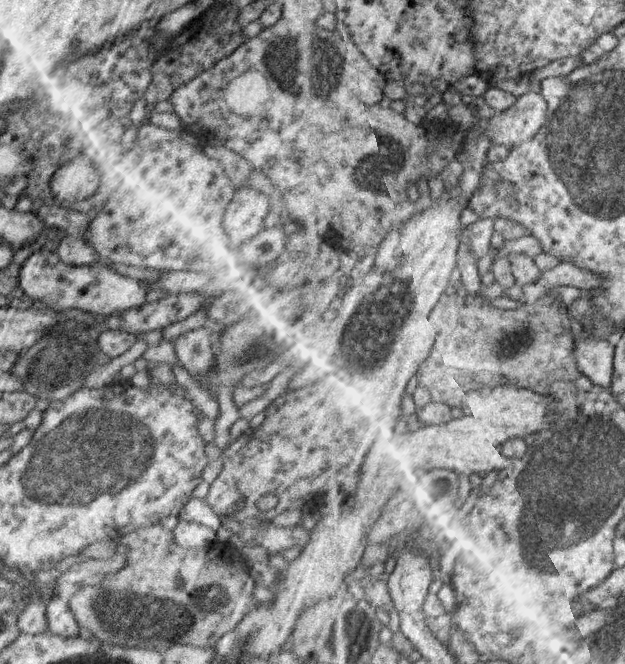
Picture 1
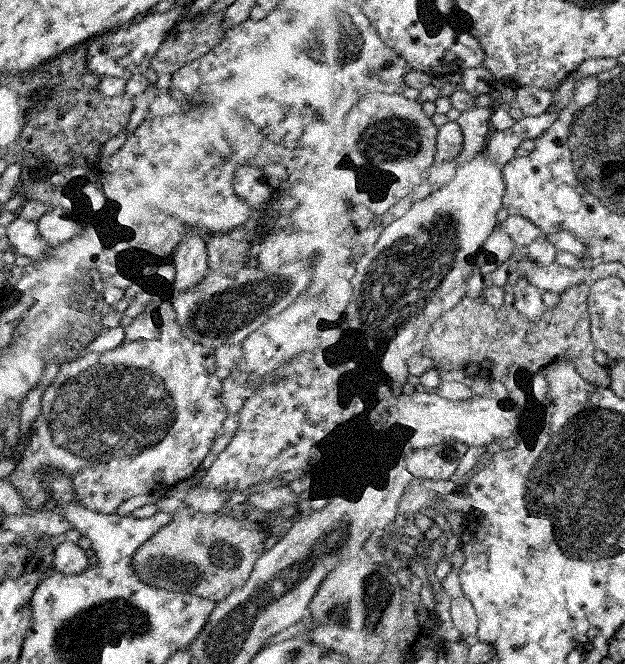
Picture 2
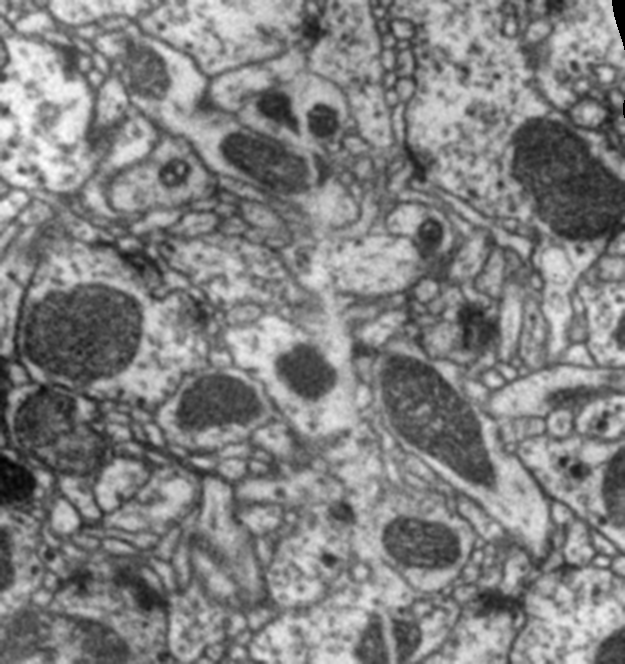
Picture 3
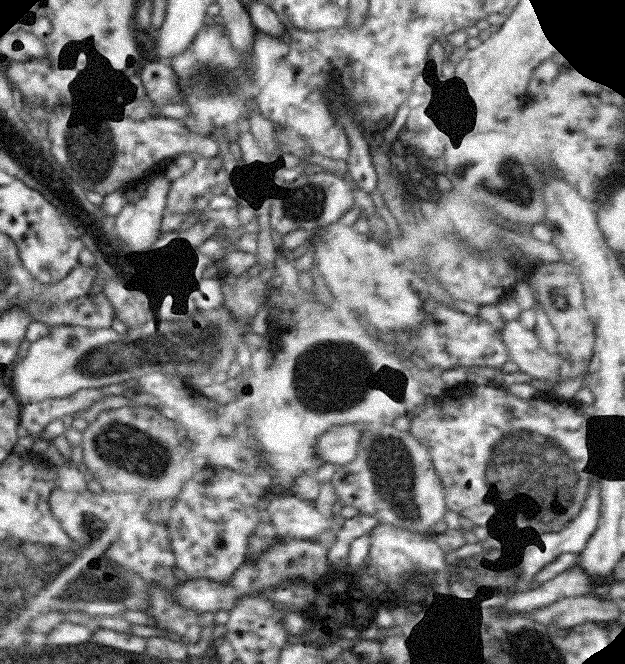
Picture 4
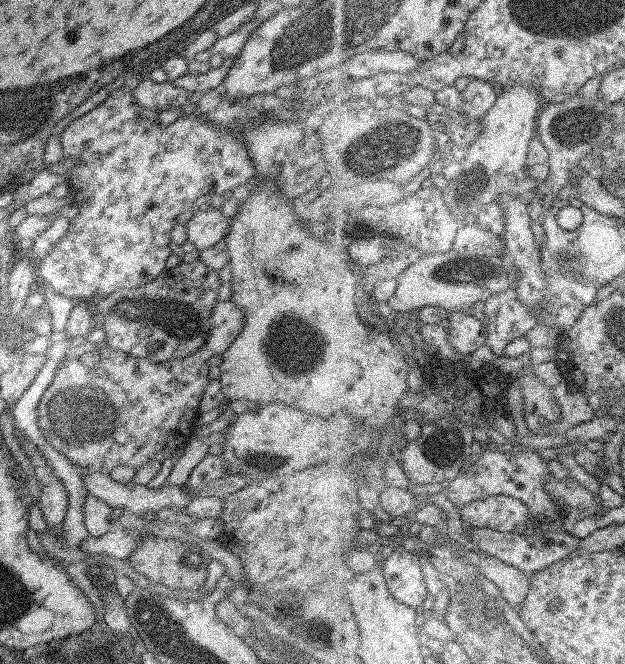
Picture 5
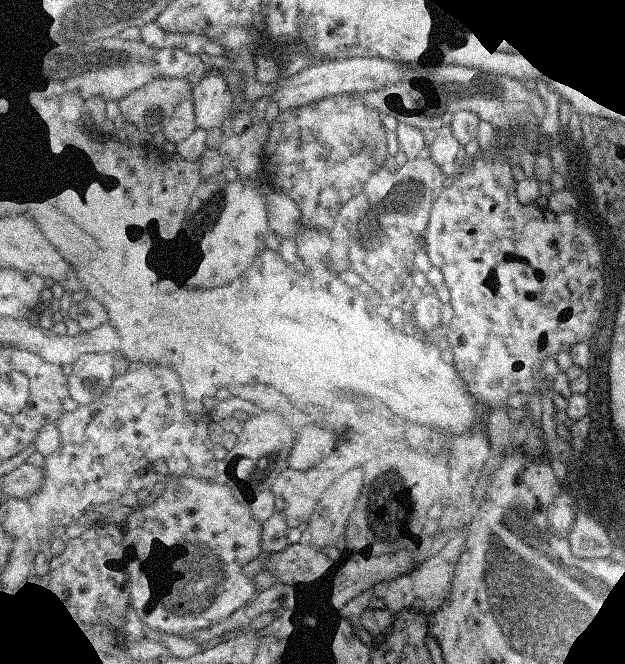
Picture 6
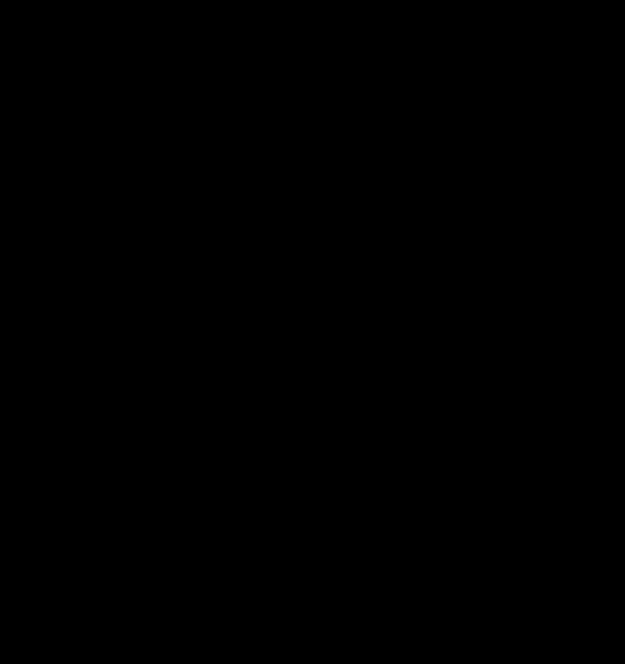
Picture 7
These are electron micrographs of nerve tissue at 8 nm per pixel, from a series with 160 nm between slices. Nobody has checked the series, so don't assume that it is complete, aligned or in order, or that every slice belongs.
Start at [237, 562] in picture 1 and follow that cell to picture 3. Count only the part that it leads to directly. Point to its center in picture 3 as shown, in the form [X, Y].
[172, 176]

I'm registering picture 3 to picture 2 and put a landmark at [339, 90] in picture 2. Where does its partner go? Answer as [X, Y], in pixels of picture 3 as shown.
[390, 598]

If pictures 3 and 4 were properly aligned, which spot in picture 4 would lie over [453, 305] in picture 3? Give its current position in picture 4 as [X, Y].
[247, 236]

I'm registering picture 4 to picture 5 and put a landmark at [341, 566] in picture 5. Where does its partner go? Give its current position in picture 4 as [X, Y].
[459, 188]

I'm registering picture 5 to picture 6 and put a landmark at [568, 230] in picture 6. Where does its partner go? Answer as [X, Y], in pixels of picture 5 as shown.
[56, 169]

